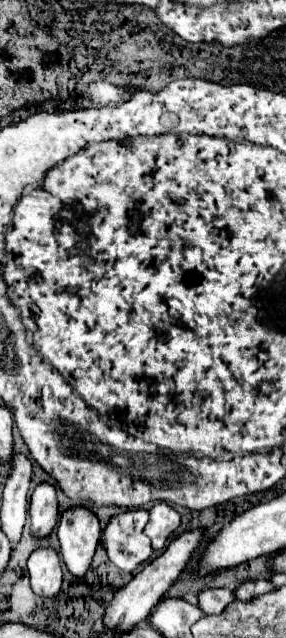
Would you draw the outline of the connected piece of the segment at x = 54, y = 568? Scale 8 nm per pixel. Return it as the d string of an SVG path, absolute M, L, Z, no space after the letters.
M38 548L28 558L28 572L30 572L30 586L34 594L52 598L60 592L62 586L62 568L60 558L52 548Z

